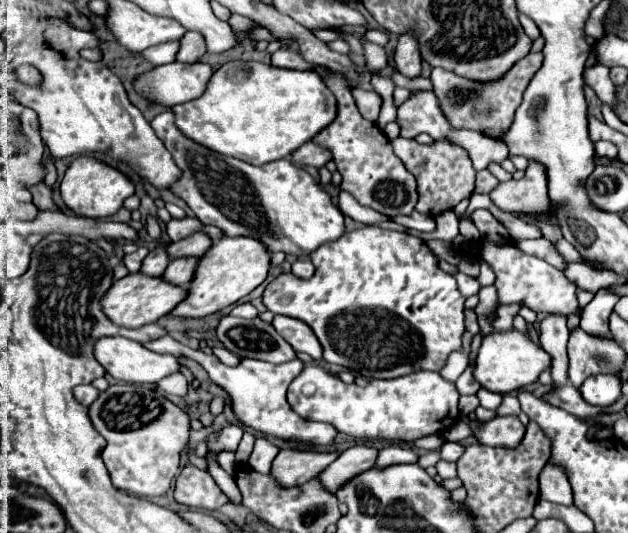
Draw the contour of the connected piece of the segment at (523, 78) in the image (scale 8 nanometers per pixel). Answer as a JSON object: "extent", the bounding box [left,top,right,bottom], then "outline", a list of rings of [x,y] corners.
{"extent":[431,52,543,138],"outline":[[[531,52],[523,60],[519,60],[515,68],[511,68],[511,72],[503,76],[503,80],[495,80],[491,84],[479,84],[467,78],[459,78],[457,74],[447,72],[443,68],[433,68],[431,82],[435,86],[435,96],[439,98],[445,116],[455,128],[471,128],[479,130],[485,136],[501,138],[503,132],[507,132],[507,128],[511,126],[515,110],[521,104],[521,94],[525,92],[529,80],[535,76],[535,70],[539,70],[541,60],[543,56],[539,52]]]}

